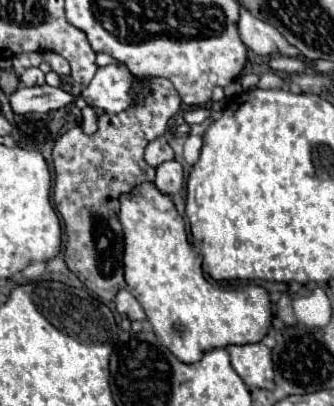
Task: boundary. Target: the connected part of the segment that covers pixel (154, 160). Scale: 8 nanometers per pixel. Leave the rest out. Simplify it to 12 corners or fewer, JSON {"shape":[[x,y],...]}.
{"shape":[[155,139],[145,149],[145,161],[157,167],[173,159],[169,143]]}

